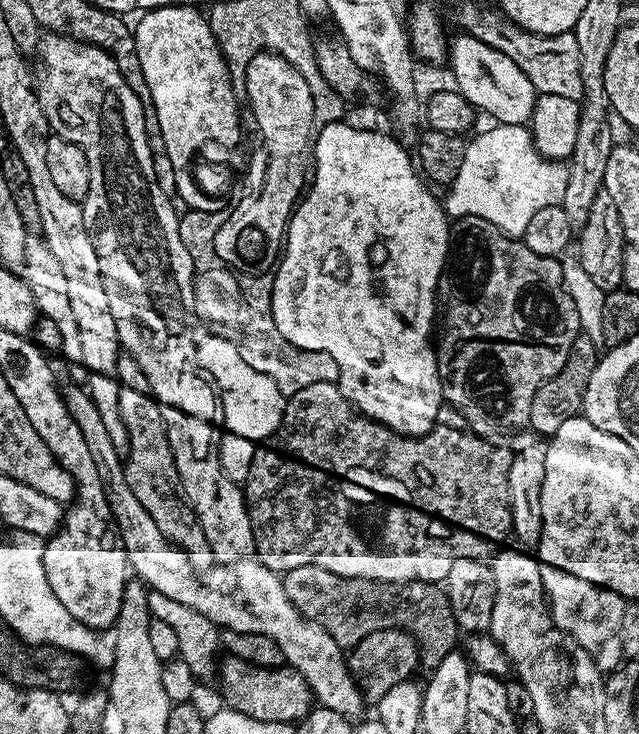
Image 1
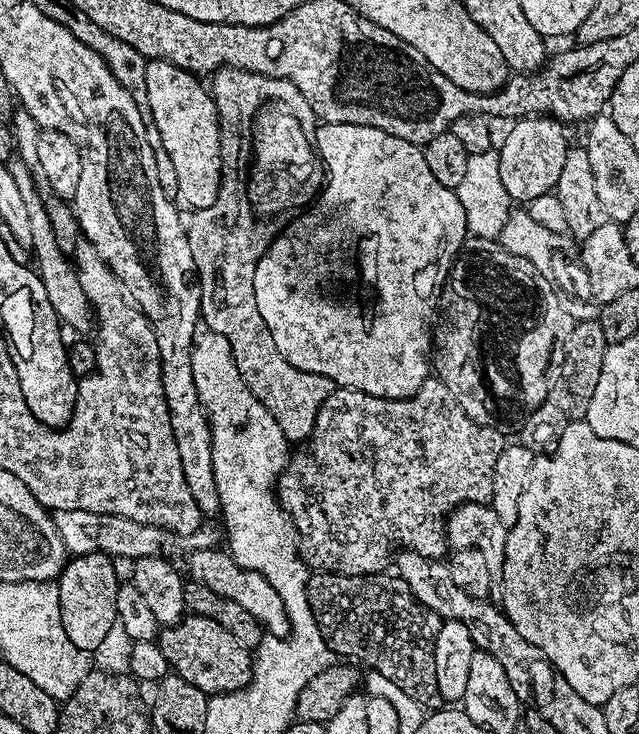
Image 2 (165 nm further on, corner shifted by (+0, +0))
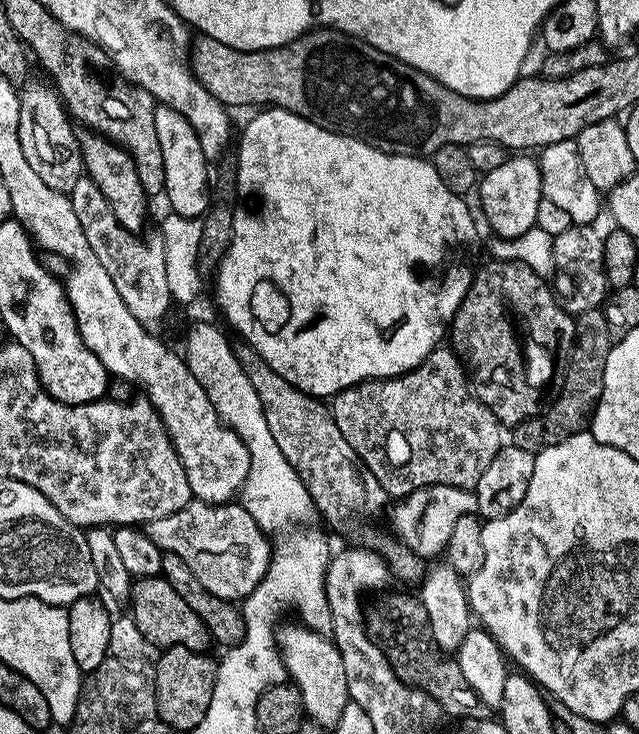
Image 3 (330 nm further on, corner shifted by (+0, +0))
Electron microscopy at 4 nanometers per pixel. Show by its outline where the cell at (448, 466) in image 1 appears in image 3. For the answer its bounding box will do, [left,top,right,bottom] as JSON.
[334,346,502,498]

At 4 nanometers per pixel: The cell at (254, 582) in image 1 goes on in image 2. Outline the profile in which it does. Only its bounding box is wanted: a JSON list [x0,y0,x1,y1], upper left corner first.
[187,547,289,637]

